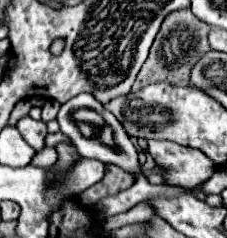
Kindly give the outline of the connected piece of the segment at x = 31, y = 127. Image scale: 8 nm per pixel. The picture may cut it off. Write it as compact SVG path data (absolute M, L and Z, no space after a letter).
M24 116L16 122L18 132L22 134L22 138L34 148L34 150L42 150L44 148L44 136L48 134L46 124L42 120L34 120L30 116Z

